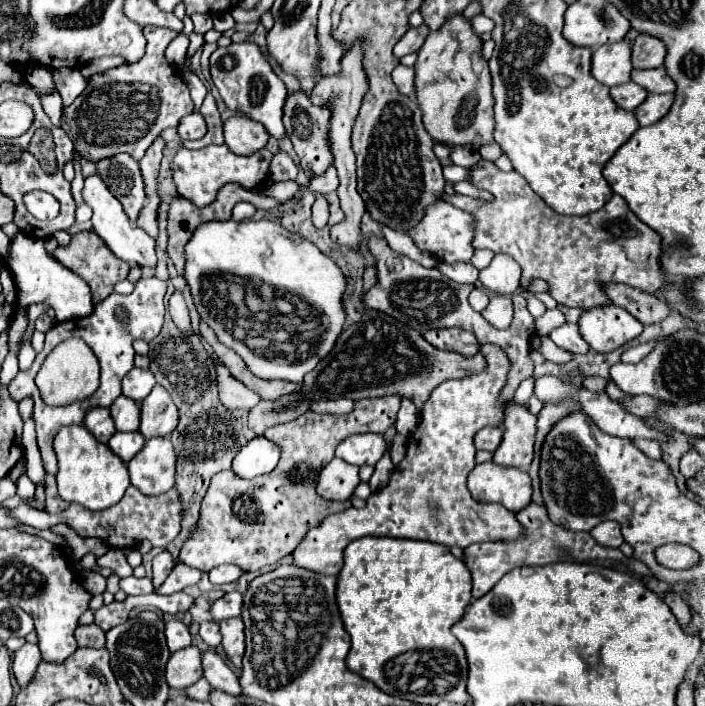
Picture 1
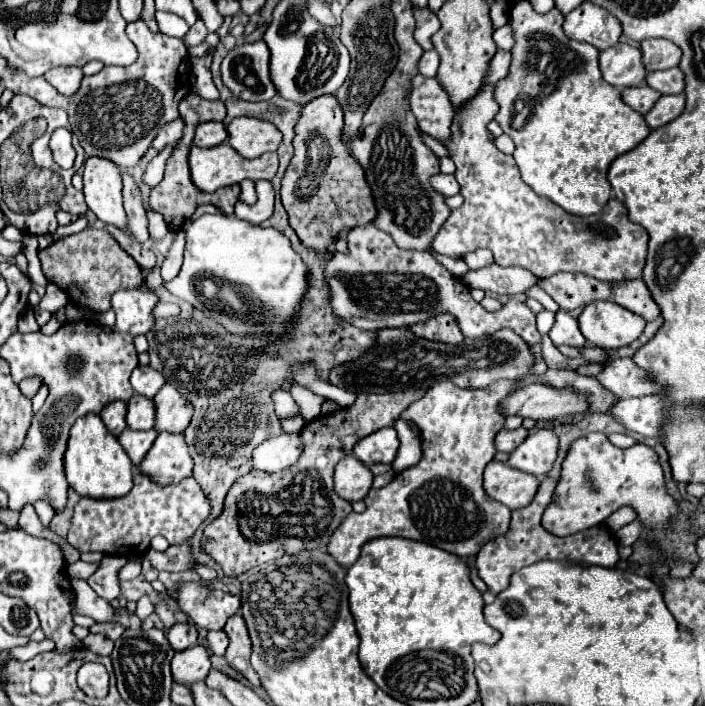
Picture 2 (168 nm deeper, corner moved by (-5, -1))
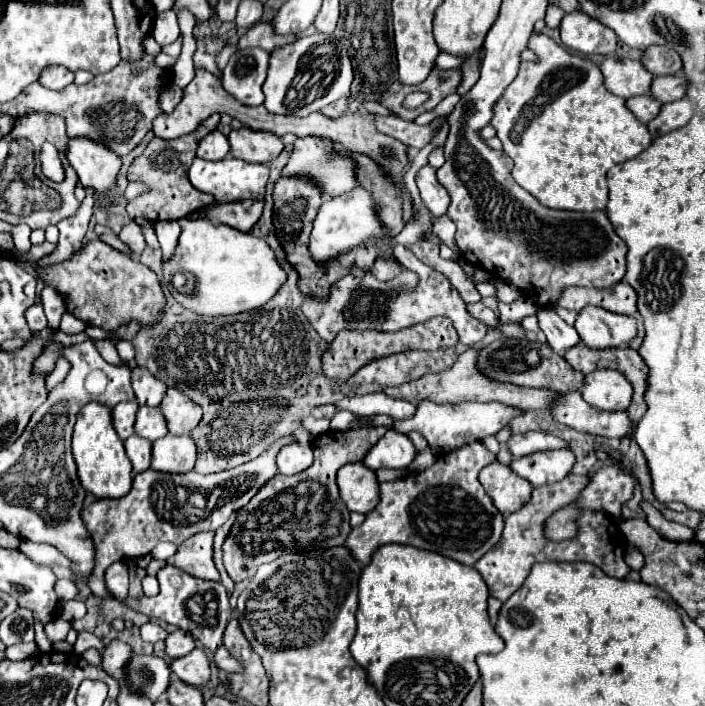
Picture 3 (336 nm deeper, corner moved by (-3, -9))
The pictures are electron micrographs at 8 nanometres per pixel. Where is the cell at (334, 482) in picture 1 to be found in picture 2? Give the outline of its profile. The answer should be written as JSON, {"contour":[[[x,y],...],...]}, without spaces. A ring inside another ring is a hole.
{"contour":[[[346,455],[338,461],[334,471],[334,491],[342,499],[348,501],[360,501],[368,495],[372,487],[372,471],[360,463],[354,455]]]}

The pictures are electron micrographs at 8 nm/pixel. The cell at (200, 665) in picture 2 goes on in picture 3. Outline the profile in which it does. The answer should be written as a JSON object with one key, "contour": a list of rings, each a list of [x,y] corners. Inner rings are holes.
{"contour":[[[194,649],[188,655],[172,661],[172,671],[188,685],[202,687],[210,679],[210,659],[202,649]]]}

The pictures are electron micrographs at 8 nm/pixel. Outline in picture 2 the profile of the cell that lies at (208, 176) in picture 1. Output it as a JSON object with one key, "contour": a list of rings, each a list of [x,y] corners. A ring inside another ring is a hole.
{"contour":[[[222,143],[222,145],[210,147],[210,149],[190,147],[188,163],[190,163],[192,183],[198,187],[198,191],[202,191],[202,193],[214,193],[220,187],[228,187],[228,185],[240,183],[244,179],[252,179],[252,181],[272,179],[276,175],[276,169],[278,169],[278,155],[276,153],[264,153],[258,159],[244,159],[238,151],[232,149],[232,145]]]}

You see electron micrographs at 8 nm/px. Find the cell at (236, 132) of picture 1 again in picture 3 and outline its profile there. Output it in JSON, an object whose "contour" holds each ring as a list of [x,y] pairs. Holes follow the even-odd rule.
{"contour":[[[246,127],[234,129],[228,135],[228,141],[230,141],[230,155],[250,163],[270,163],[284,149],[278,135],[264,131],[250,131]]]}

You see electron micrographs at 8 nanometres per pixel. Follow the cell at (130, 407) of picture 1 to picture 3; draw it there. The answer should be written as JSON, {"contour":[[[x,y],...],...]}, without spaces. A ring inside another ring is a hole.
{"contour":[[[142,405],[138,409],[134,429],[136,429],[136,435],[140,435],[148,441],[156,441],[168,433],[166,419],[164,419],[160,407],[146,407],[146,405]]]}

